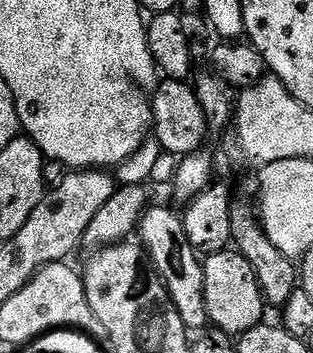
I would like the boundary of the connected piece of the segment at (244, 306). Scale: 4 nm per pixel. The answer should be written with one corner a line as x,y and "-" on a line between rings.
226,251
208,254
203,264
203,295
207,303
209,325
230,335
240,335
262,324
264,317
261,316
267,310
267,302
255,279
255,271
251,271
251,263
247,263
247,259
243,259
239,252

